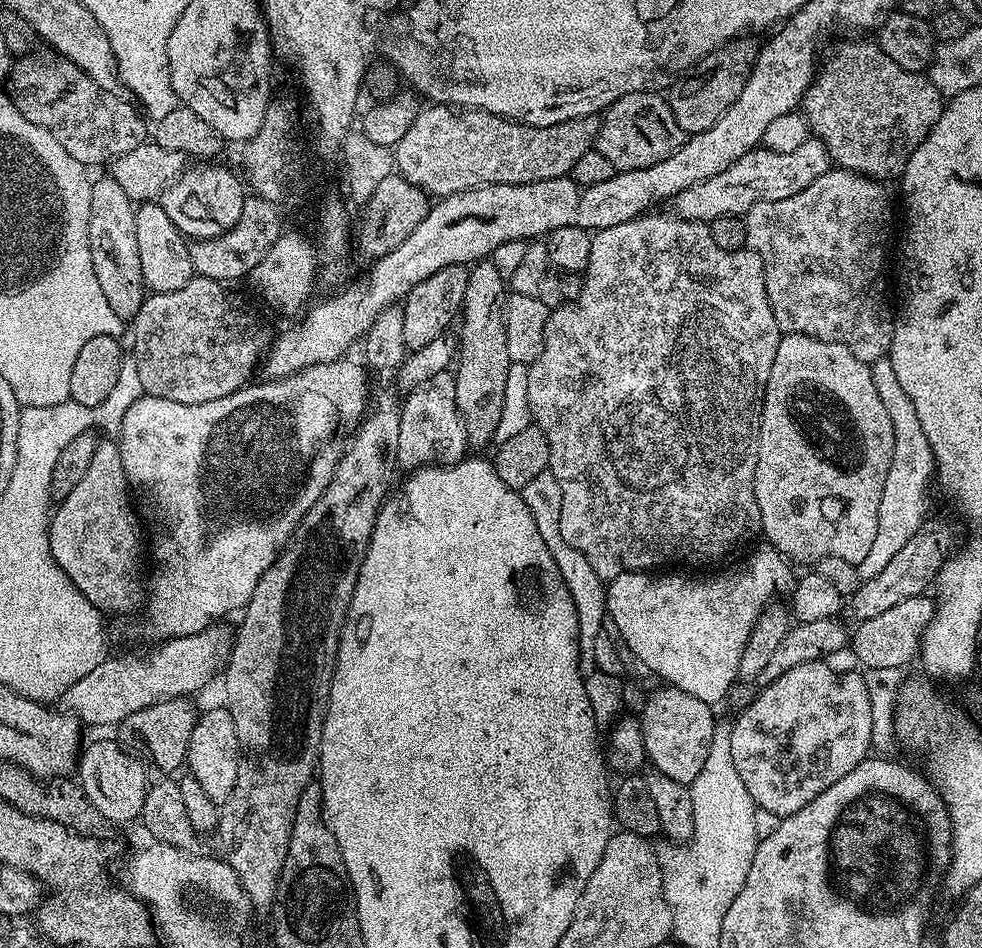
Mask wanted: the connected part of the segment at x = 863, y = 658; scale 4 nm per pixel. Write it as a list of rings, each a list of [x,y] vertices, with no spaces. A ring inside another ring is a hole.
[[[925,594],[906,598],[890,610],[869,620],[859,621],[850,636],[850,646],[858,654],[858,662],[865,669],[872,667],[896,667],[903,669],[911,660],[917,659],[920,644],[924,640],[926,626],[930,626],[932,615],[936,612],[933,597]]]

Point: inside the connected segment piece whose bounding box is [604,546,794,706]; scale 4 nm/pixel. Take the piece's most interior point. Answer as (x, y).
(690, 630)

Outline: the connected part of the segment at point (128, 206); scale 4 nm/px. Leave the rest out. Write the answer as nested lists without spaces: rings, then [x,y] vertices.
[[[104,174],[101,180],[92,180],[88,227],[90,262],[94,262],[94,275],[98,278],[98,286],[102,286],[106,302],[110,302],[110,310],[125,322],[135,321],[146,295],[142,262],[138,259],[138,237],[134,234],[135,213],[133,200],[118,182],[114,182],[111,174]]]

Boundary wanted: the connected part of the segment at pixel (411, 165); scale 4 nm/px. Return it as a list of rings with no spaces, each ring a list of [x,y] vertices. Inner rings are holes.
[[[428,104],[424,107],[417,111],[414,122],[392,153],[397,173],[434,198],[461,193],[480,185],[526,185],[568,176],[574,162],[578,162],[582,154],[593,151],[601,121],[599,115],[583,116],[570,122],[538,128],[476,109],[455,109],[445,104]]]

